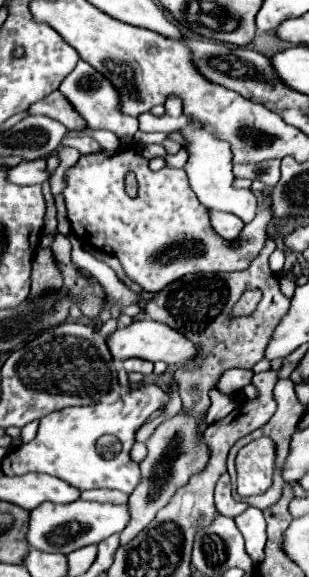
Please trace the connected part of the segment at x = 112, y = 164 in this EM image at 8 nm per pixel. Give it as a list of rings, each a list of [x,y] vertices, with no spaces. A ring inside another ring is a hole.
[[[102,150],[98,154],[80,156],[80,160],[66,170],[66,180],[64,200],[72,234],[80,240],[82,228],[82,244],[90,244],[106,254],[114,252],[126,276],[146,292],[158,292],[168,282],[192,272],[236,272],[248,268],[252,258],[256,258],[258,250],[264,246],[264,230],[272,218],[266,200],[256,218],[246,224],[236,238],[240,244],[230,246],[210,226],[208,208],[192,194],[184,172],[168,166],[152,172],[148,160],[136,150]],[[126,172],[136,174],[136,198],[130,198],[124,192]],[[184,240],[192,242],[192,246],[182,246]]]

